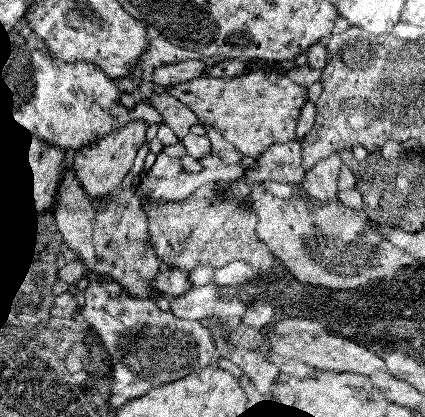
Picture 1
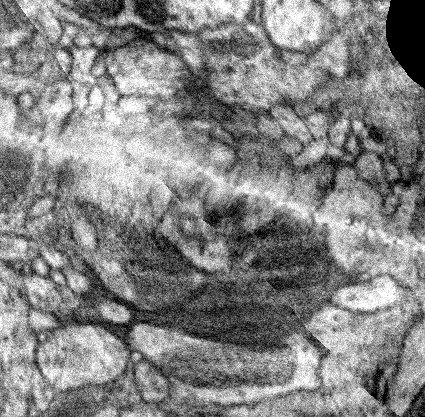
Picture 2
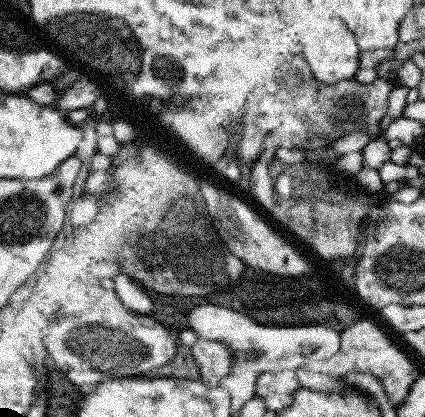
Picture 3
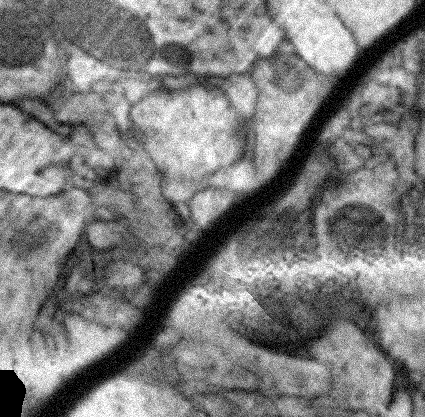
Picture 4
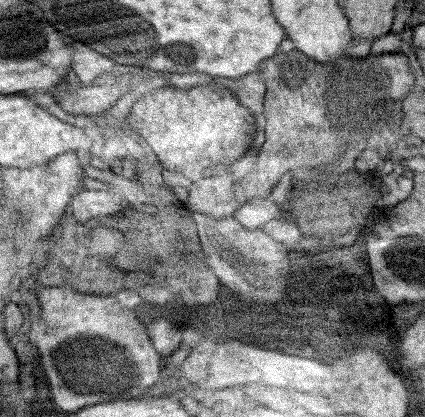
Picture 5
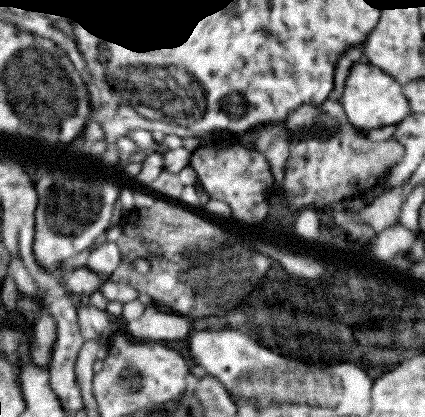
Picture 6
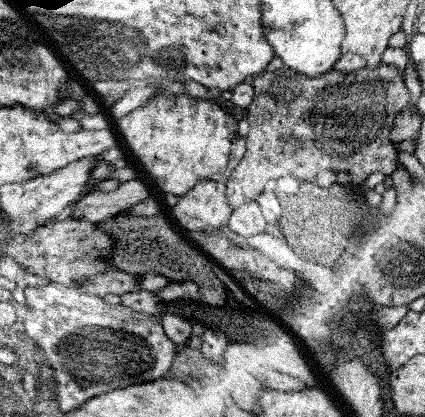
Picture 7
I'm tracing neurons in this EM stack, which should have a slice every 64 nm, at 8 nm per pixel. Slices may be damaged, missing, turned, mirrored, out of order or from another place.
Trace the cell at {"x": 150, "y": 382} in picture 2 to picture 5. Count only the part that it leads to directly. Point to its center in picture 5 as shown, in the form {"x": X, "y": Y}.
{"x": 210, "y": 368}

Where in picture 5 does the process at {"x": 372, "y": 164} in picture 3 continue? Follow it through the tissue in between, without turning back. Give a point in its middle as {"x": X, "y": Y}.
{"x": 366, "y": 162}

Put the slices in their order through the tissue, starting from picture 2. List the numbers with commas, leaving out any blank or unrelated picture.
2, 6, 3, 4, 5, 7, 1

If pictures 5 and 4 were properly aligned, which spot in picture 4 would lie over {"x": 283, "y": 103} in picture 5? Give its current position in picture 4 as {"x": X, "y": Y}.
{"x": 277, "y": 105}

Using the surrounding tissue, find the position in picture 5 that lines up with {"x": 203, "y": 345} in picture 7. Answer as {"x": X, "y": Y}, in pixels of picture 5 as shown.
{"x": 192, "y": 352}

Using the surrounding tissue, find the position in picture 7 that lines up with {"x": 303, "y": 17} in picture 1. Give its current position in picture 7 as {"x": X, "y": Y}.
{"x": 235, "y": 50}

